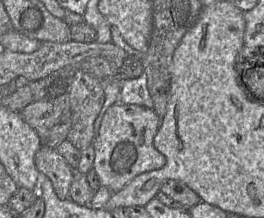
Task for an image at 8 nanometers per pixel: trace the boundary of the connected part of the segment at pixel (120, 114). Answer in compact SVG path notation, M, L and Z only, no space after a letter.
M120 102L107 109L93 141L93 168L101 186L117 193L137 175L164 167L166 157L154 147L154 137L160 125L161 118L154 109Z

